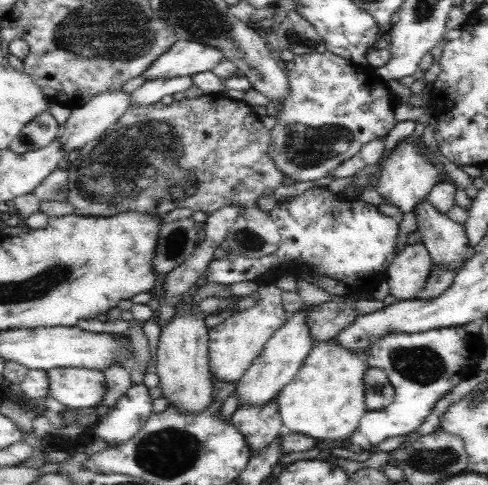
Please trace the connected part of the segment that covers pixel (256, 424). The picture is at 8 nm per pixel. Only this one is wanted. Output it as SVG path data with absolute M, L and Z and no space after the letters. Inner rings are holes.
M275 399L260 406L247 406L247 403L239 406L231 421L246 438L252 455L268 448L268 444L272 444L284 430Z

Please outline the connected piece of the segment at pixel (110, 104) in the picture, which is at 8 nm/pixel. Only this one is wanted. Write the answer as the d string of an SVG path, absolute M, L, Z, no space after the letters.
M118 90L97 94L77 109L71 109L66 125L61 128L64 156L90 142L95 142L130 107L131 95Z

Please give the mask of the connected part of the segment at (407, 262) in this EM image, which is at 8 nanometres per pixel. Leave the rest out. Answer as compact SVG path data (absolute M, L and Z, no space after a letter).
M422 242L403 248L386 272L390 296L394 296L396 301L416 299L428 280L432 264L429 252Z

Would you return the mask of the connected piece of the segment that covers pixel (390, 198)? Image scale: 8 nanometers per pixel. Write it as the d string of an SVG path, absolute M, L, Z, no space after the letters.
M408 142L394 154L390 154L383 162L379 184L375 186L376 192L386 200L386 204L398 207L403 215L413 211L416 205L426 202L430 189L439 182L436 166L430 164L430 161L422 160L422 156L418 156L416 152L416 142Z

